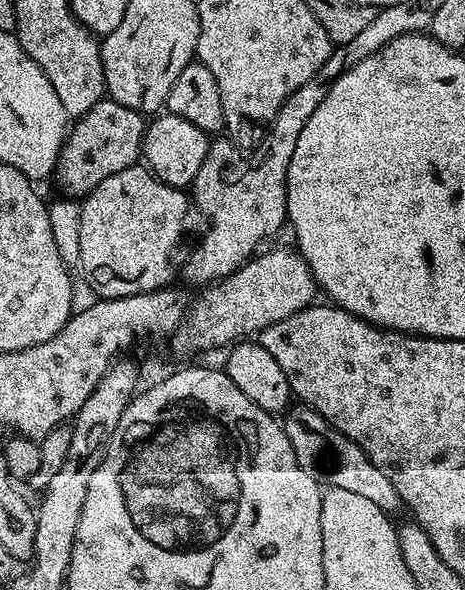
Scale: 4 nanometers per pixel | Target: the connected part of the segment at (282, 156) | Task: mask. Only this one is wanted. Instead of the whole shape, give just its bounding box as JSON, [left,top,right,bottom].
[180,78,329,288]

